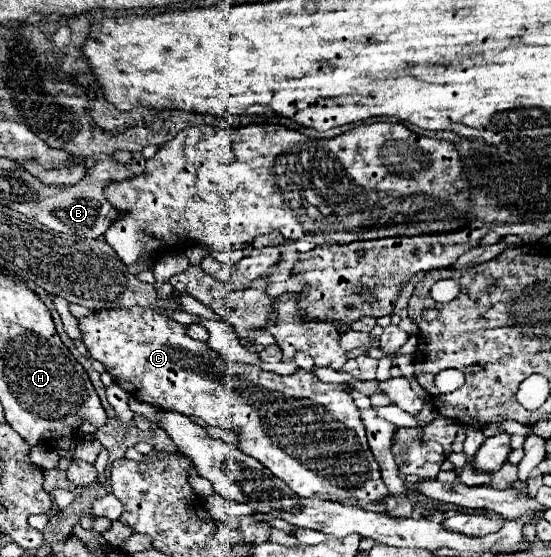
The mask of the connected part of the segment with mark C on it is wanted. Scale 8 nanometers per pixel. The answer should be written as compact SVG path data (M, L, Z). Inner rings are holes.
M142 306L120 308L120 310L96 310L94 314L90 314L86 318L80 318L78 322L80 322L80 332L82 332L82 342L90 350L90 356L94 360L100 360L108 368L108 374L114 378L114 382L120 384L132 398L136 398L140 402L146 402L146 404L150 404L158 410L172 410L172 412L180 412L180 414L186 414L186 416L198 416L206 424L220 426L224 430L234 430L238 434L240 452L244 452L244 454L256 458L260 464L264 464L276 478L284 480L298 496L302 496L302 498L322 498L322 500L334 500L334 502L340 502L340 504L358 504L360 506L360 504L384 500L384 496L388 494L384 482L380 480L378 464L376 464L376 460L374 460L374 456L368 448L366 430L364 430L364 424L360 420L360 410L354 404L354 398L350 396L350 390L346 390L342 384L326 384L312 370L302 370L302 368L298 368L294 374L280 376L276 372L266 372L258 366L250 366L250 364L224 364L224 360L220 360L220 356L216 356L216 352L212 352L212 348L208 348L206 342L192 340L186 334L186 326L174 322L172 318L156 314L150 308L142 308Z

